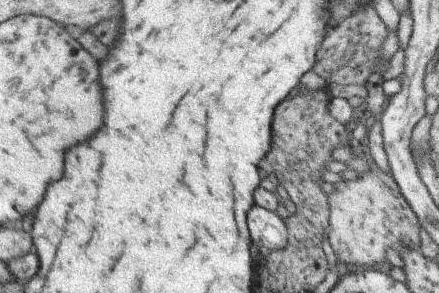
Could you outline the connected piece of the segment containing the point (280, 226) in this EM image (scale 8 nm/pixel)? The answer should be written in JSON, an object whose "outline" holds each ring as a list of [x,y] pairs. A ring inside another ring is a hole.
{"outline":[[[252,206],[248,212],[248,230],[256,246],[266,252],[283,250],[288,245],[289,233],[285,220],[260,206]]]}

